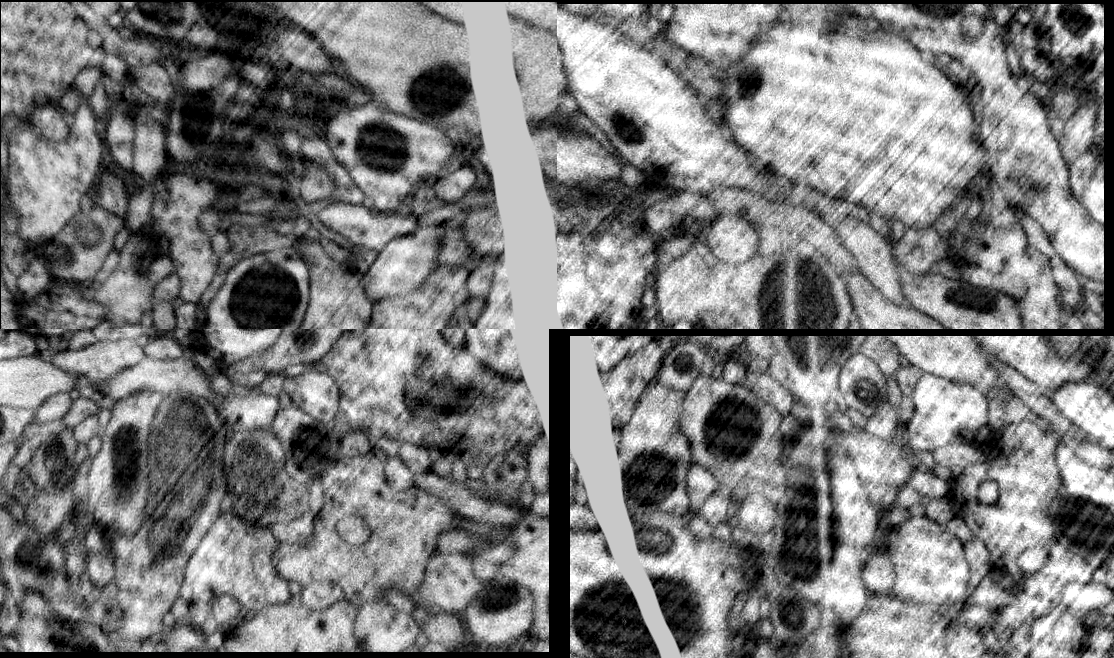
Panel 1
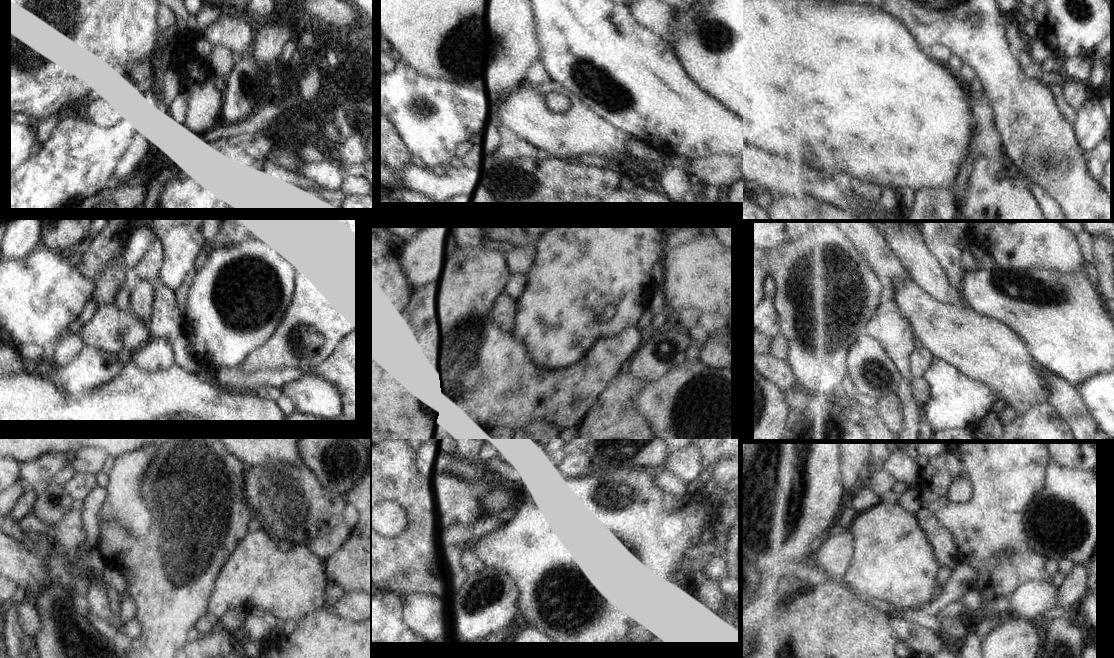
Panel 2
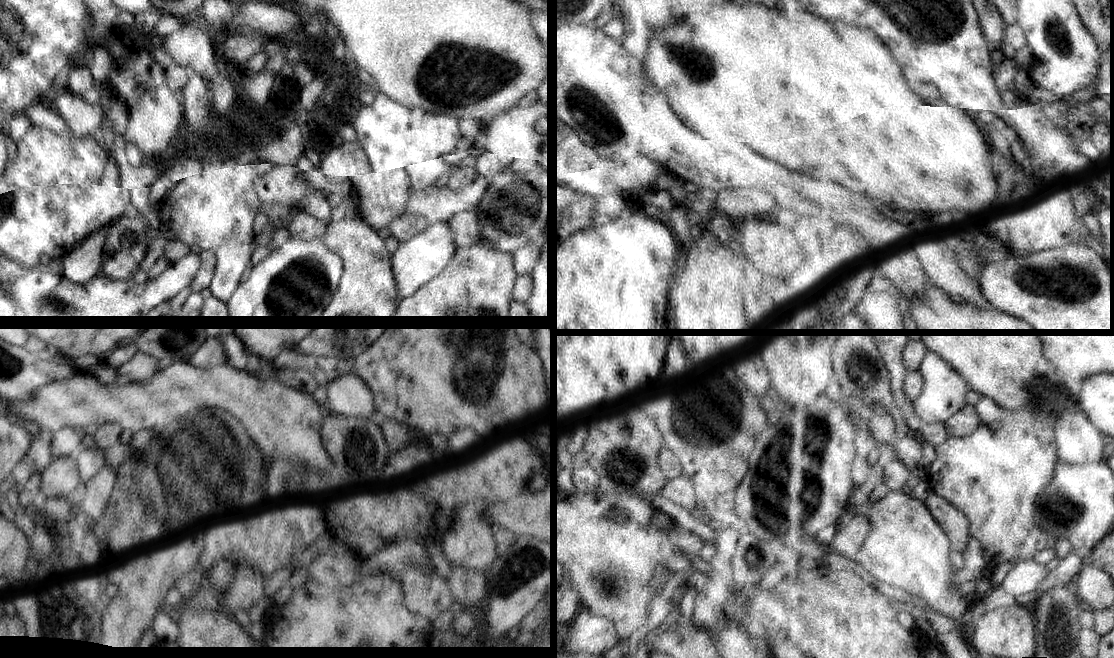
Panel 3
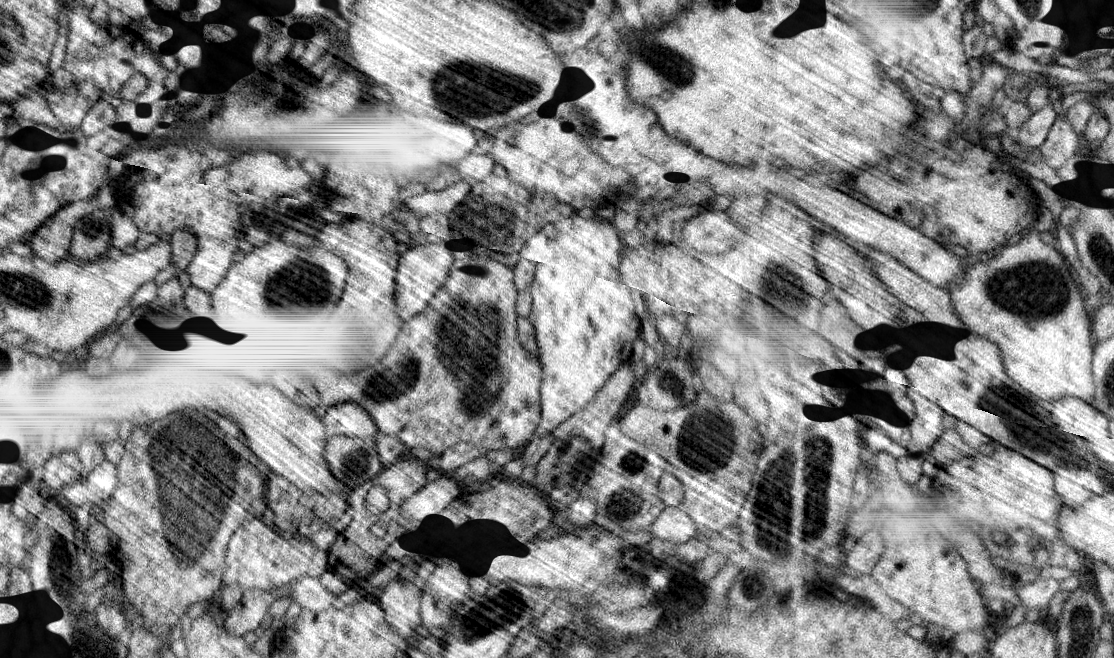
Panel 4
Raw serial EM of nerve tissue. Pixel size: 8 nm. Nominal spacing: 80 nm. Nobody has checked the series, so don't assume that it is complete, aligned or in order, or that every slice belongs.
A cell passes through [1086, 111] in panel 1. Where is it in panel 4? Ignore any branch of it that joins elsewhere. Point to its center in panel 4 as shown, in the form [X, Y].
[1065, 141]

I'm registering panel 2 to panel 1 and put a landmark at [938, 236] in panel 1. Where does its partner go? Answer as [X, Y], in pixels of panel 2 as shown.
[953, 213]

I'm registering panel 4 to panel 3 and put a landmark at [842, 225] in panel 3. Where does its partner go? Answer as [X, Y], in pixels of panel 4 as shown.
[771, 203]

